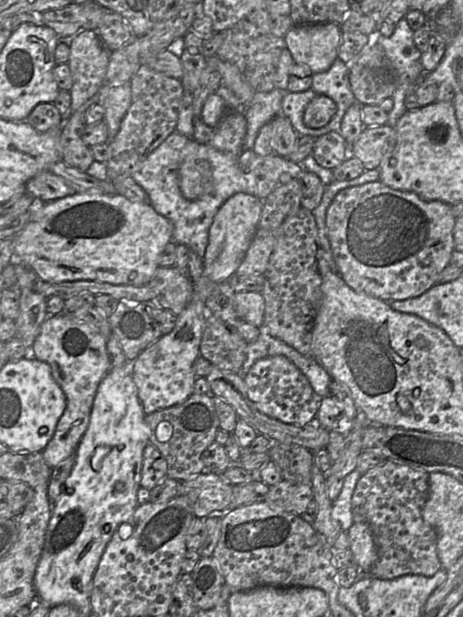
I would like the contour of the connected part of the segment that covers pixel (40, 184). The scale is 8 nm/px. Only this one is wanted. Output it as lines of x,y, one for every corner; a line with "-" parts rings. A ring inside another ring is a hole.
49,170
41,171
28,180
25,191
44,202
54,201
74,192
62,177

